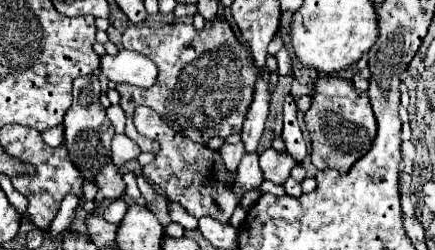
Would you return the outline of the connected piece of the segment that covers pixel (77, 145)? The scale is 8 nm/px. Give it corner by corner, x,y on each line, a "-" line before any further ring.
81,76
73,82
73,104
65,114
63,126
65,126
65,146
69,150
71,162
79,168
79,172
93,180
99,186
97,202
105,198
119,198
125,192
125,182
121,174
117,172
117,166
111,162
111,138
113,138
113,126
105,116
105,108
99,102
101,86
99,78
93,76

